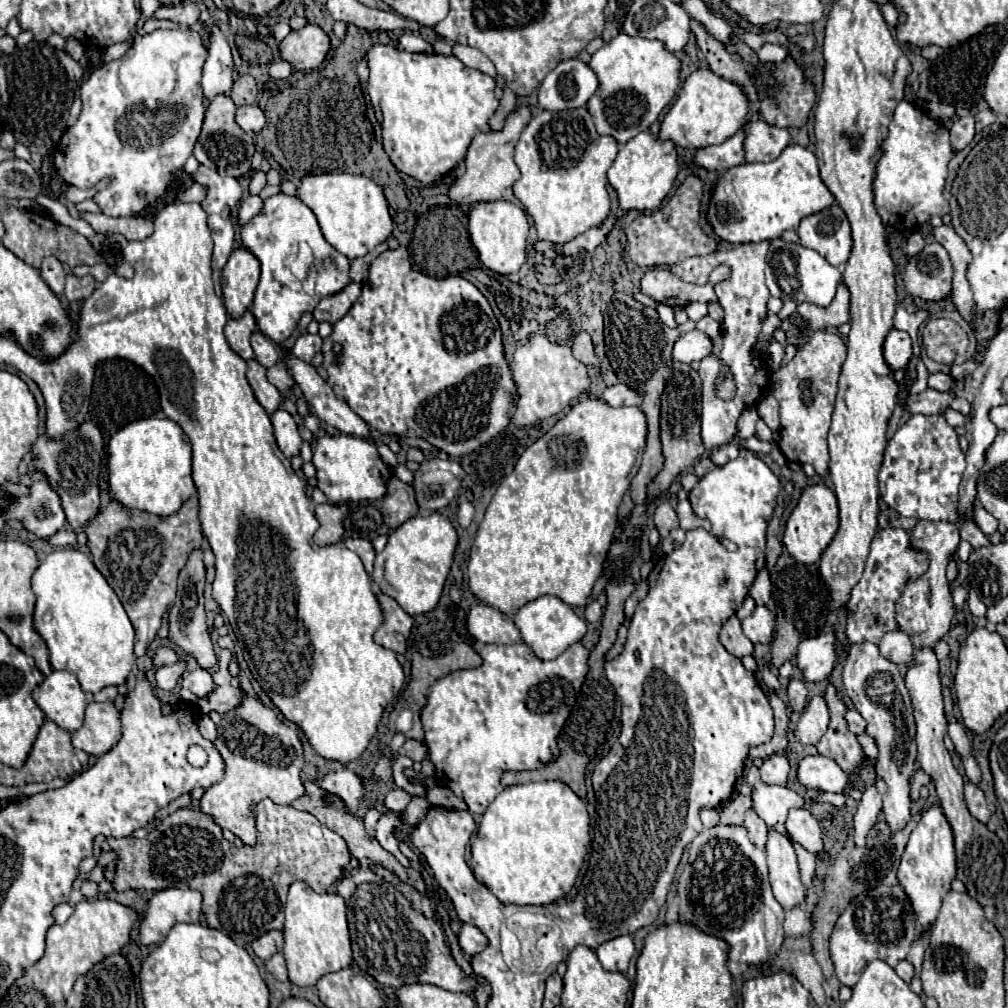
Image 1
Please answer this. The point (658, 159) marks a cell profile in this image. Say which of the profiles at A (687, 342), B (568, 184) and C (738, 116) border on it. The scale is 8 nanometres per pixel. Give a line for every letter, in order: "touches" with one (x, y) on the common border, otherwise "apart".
A: apart
B: touches (611, 164)
C: touches (669, 140)

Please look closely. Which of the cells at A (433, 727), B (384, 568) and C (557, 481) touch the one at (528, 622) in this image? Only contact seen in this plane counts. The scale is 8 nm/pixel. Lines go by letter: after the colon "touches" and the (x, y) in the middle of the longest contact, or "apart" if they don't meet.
A: touches (548, 659)
B: apart
C: touches (544, 595)

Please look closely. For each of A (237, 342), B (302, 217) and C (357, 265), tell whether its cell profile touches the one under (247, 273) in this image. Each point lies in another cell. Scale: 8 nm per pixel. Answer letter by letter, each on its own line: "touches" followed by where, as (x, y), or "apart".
A: touches (236, 318)
B: touches (259, 272)
C: apart

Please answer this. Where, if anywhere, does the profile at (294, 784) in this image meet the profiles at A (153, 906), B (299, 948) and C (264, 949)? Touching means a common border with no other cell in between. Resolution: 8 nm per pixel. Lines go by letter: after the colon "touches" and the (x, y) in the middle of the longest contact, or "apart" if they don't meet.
A: apart
B: apart
C: apart

